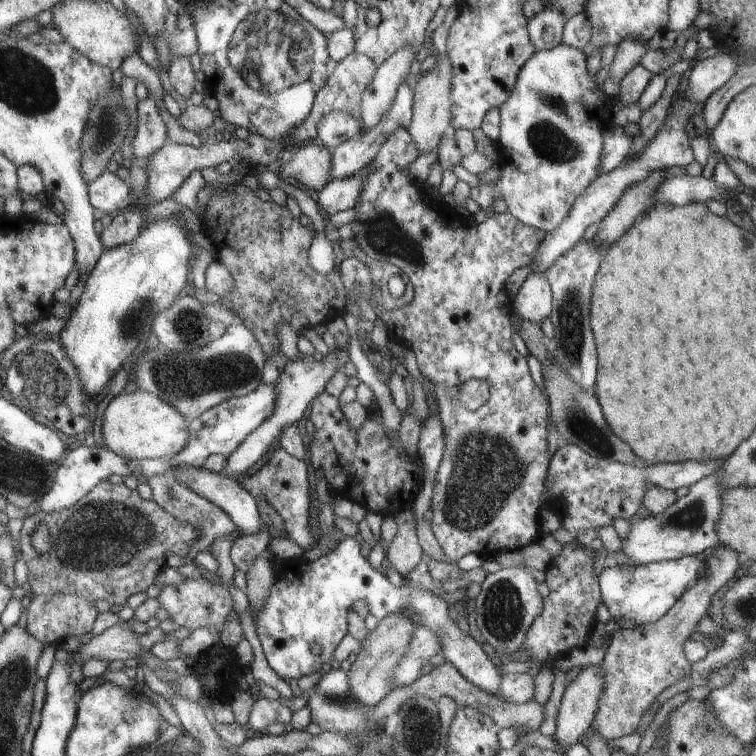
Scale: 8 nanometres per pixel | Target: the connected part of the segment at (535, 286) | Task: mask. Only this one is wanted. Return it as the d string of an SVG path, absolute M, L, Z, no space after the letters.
M532 271L513 297L513 312L523 320L540 323L553 309L553 292L545 272Z

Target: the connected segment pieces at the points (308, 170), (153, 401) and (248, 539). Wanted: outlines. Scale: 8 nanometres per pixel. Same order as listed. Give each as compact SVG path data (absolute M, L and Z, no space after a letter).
M310 141L294 149L292 160L279 163L274 171L283 180L294 178L307 189L318 192L331 180L331 153L322 142Z
M146 391L127 393L115 397L104 415L103 433L108 448L130 459L153 459L177 455L190 440L190 422L168 401Z
M268 522L264 523L261 531L255 535L242 534L235 540L231 548L231 560L236 569L247 573L255 558L267 550L270 540L268 524Z

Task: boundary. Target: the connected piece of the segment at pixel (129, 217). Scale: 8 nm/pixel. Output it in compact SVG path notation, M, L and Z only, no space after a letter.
M131 207L130 210L120 212L112 221L112 224L104 228L101 239L106 248L114 248L121 244L132 242L137 237L138 221L145 217L140 207Z

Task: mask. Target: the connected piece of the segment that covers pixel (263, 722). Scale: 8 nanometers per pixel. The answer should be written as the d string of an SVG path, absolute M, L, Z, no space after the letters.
M259 698L251 710L248 726L254 734L266 733L268 726L276 722L287 725L292 720L292 714L293 711L279 699Z

